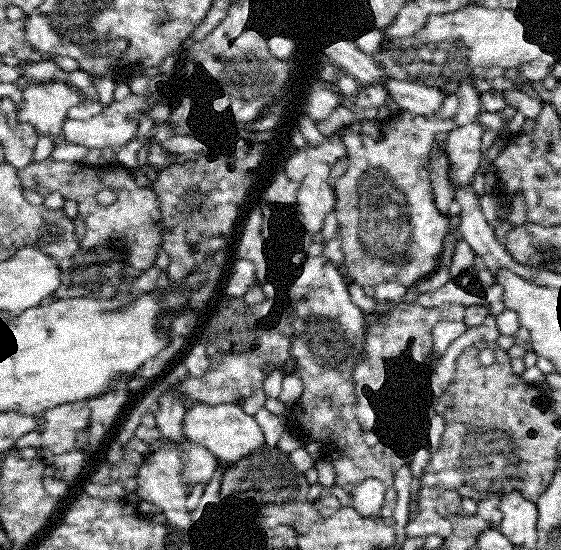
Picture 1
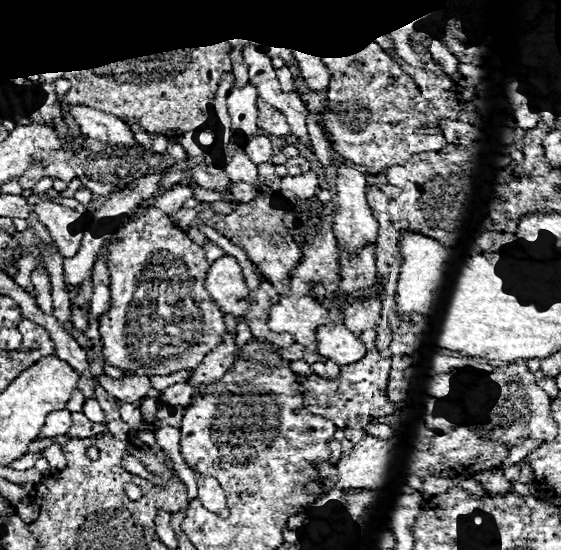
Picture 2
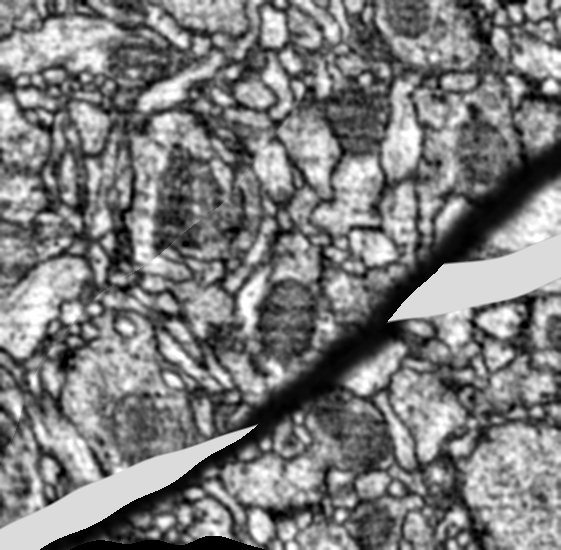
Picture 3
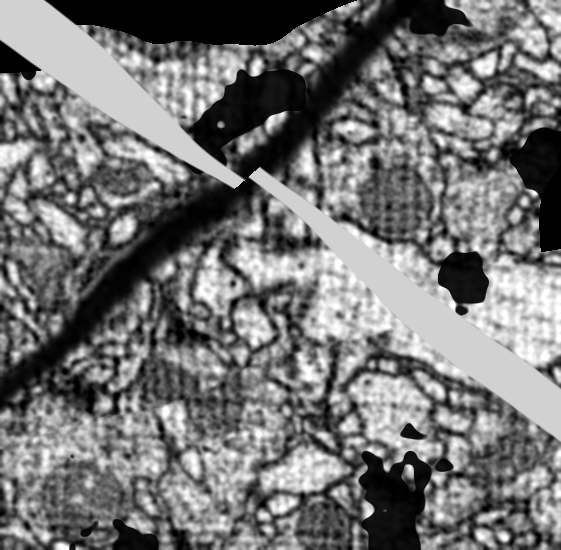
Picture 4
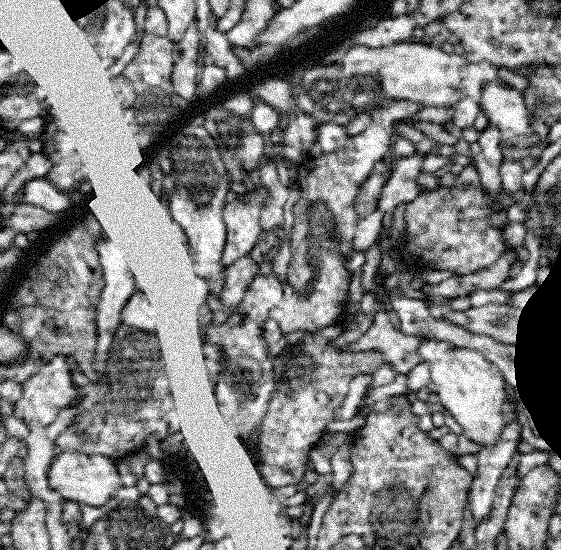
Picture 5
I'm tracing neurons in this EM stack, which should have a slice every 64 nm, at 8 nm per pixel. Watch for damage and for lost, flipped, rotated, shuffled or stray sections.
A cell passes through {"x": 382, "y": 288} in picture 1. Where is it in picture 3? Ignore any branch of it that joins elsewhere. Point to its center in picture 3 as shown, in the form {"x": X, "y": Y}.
{"x": 215, "y": 270}

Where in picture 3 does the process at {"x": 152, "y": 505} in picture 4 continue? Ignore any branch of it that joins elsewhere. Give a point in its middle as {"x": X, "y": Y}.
{"x": 202, "y": 406}

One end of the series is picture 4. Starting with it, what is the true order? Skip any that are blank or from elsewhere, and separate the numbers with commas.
4, 2, 3, 1, 5

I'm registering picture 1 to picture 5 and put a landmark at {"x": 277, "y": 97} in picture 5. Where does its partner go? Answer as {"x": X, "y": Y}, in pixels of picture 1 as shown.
{"x": 351, "y": 60}

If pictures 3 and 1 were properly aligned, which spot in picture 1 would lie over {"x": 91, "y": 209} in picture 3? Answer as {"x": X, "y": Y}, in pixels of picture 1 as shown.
{"x": 480, "y": 220}

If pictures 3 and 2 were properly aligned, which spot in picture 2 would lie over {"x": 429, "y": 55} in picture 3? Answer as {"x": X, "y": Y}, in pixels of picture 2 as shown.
{"x": 382, "y": 153}

